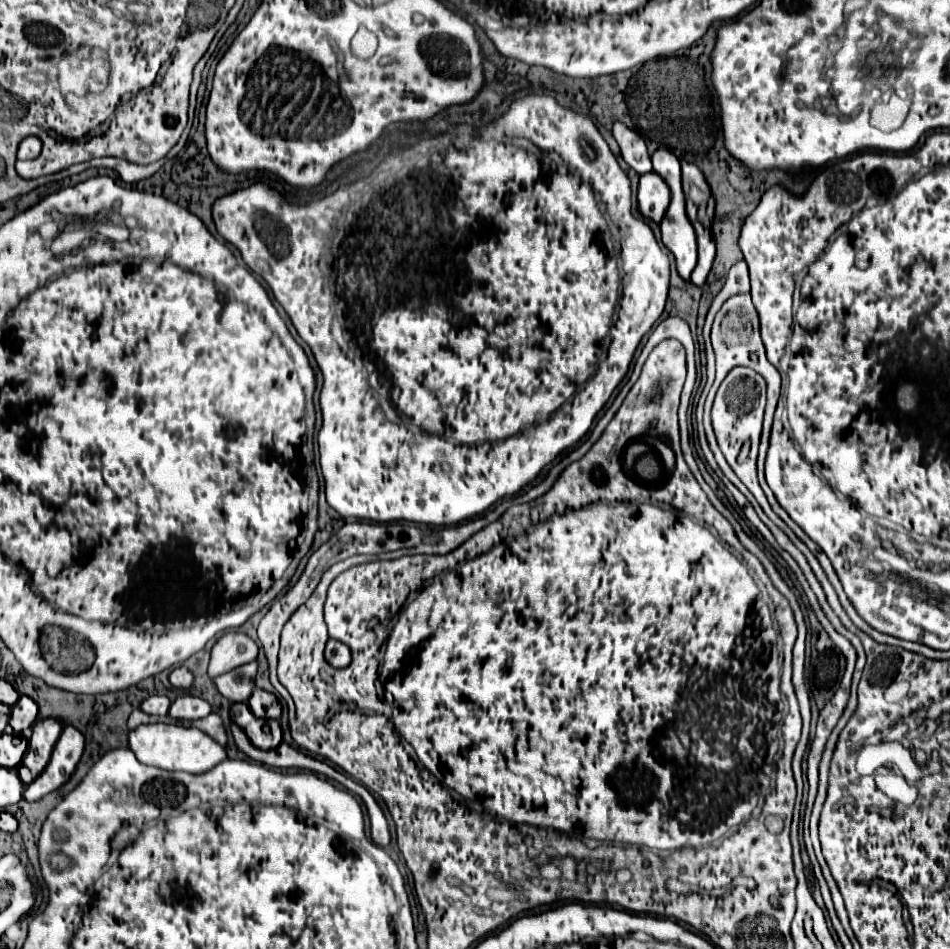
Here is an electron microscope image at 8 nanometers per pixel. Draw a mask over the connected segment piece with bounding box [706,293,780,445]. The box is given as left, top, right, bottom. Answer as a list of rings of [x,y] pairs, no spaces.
[[[750,293],[736,295],[722,305],[722,309],[718,311],[718,315],[714,319],[714,325],[712,325],[712,347],[714,347],[714,357],[716,357],[716,379],[714,379],[714,385],[712,385],[712,389],[706,397],[706,407],[712,405],[712,399],[718,391],[718,385],[722,383],[722,377],[726,377],[728,371],[732,371],[734,367],[750,367],[750,369],[758,371],[766,379],[766,413],[764,413],[764,429],[762,429],[762,443],[766,445],[768,437],[770,437],[772,415],[774,415],[776,401],[778,401],[778,395],[780,395],[780,375],[778,375],[776,367],[766,359],[764,343],[760,339],[758,313],[752,305]]]

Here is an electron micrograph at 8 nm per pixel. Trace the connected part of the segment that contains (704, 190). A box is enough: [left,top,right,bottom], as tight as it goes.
[682,161,716,287]

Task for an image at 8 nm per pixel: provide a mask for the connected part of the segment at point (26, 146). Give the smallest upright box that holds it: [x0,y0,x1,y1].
[18,137,42,161]

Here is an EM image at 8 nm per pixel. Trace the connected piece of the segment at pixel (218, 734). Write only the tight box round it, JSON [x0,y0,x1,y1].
[192,713,226,747]

